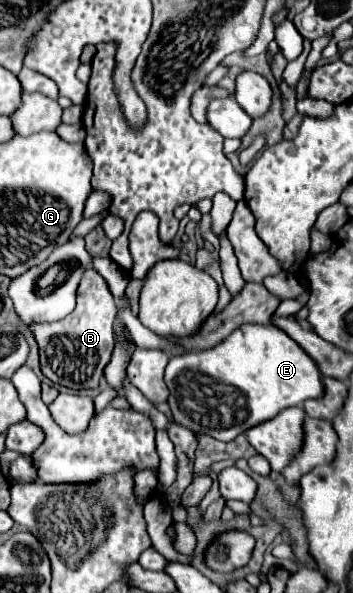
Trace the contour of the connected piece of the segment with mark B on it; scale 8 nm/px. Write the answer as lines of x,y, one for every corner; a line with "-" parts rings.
87,270
77,290
75,310
57,322
35,322
31,332
39,344
41,372
55,384
83,390
97,388
103,368
113,352
113,324
117,316
117,304
107,288
107,282
95,272

